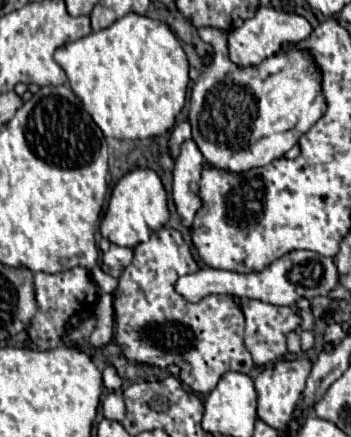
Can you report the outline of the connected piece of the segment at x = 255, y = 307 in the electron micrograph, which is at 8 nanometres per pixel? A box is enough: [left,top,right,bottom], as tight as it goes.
[238,299,302,365]

